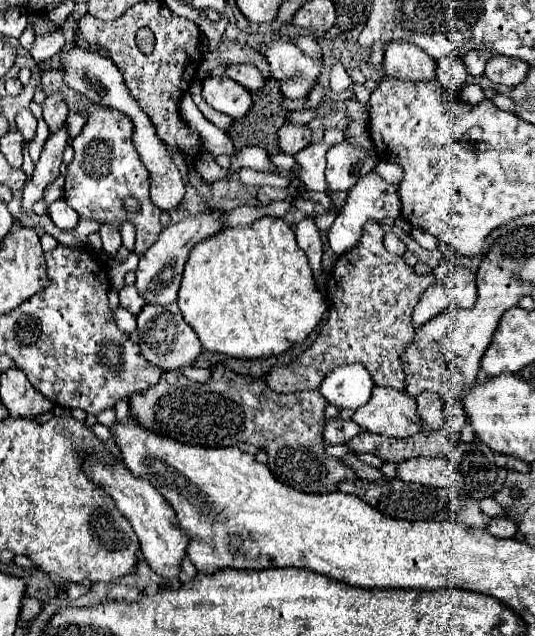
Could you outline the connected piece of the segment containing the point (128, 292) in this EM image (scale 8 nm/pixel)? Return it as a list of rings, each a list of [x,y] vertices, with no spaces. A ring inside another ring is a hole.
[[[125,286],[121,292],[119,292],[119,298],[121,298],[121,306],[133,314],[139,314],[141,308],[145,306],[143,298],[139,296],[137,288],[135,286]]]

